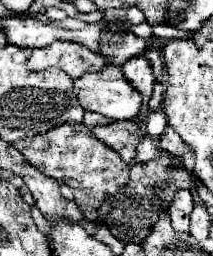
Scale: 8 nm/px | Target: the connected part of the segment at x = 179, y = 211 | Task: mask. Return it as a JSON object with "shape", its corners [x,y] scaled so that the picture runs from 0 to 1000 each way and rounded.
{"shape":[[[854,738],[826,754],[817,785],[789,809],[789,840],[808,855],[808,887],[826,902],[883,902],[883,871],[892,871],[892,832],[901,832],[911,785],[901,785],[901,754],[883,738]]]}

